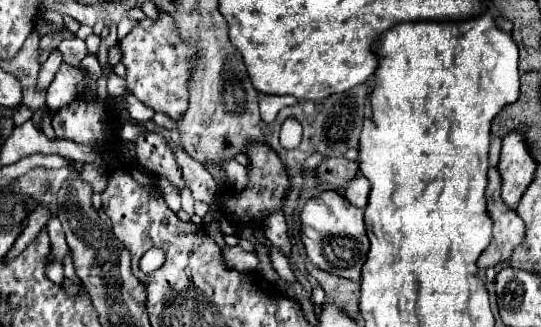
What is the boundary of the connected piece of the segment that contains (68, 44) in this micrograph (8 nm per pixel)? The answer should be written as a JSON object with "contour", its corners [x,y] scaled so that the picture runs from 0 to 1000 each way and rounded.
{"contour":[[[120,119],[109,131],[109,156],[116,168],[116,187],[135,199],[135,205],[146,205],[146,187],[161,168],[161,144],[150,119]]]}

